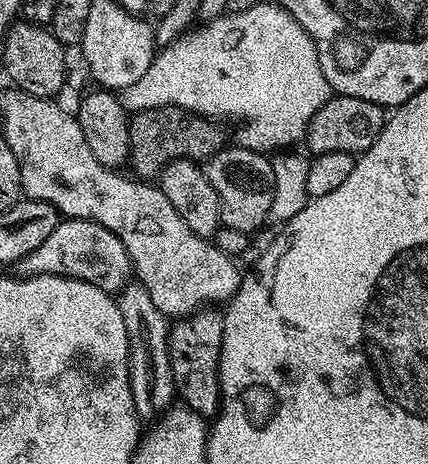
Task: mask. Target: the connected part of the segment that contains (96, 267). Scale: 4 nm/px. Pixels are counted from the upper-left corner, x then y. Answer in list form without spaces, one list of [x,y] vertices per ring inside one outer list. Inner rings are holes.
[[[63,218],[49,232],[45,244],[41,248],[33,248],[29,256],[25,256],[17,264],[20,275],[52,274],[62,278],[76,278],[85,284],[93,284],[93,288],[101,288],[106,294],[115,296],[133,278],[131,257],[113,232],[96,222],[80,218]]]

